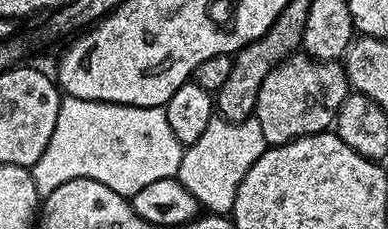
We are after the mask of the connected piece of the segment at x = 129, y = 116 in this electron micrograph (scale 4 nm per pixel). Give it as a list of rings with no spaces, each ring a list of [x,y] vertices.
[[[62,97],[59,108],[59,120],[55,120],[55,132],[51,132],[51,140],[39,156],[39,160],[31,167],[35,188],[41,196],[55,192],[59,184],[67,184],[67,180],[99,180],[99,184],[107,184],[111,192],[119,192],[132,196],[147,185],[153,178],[153,132],[159,132],[159,126],[165,126],[167,112],[163,106],[143,108],[127,104],[107,104],[95,100],[79,100]]]

